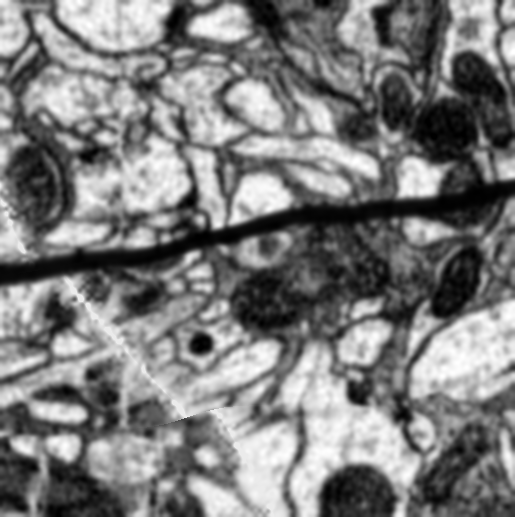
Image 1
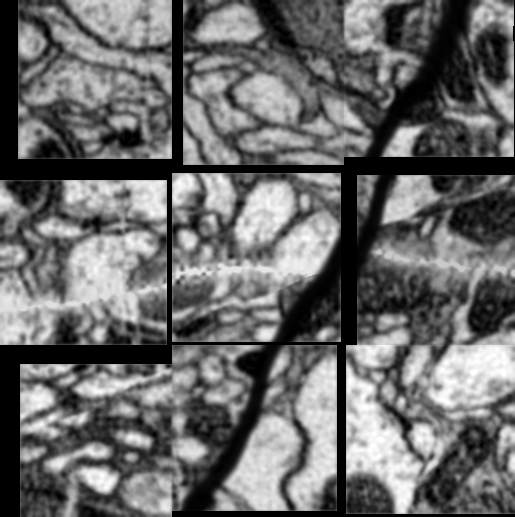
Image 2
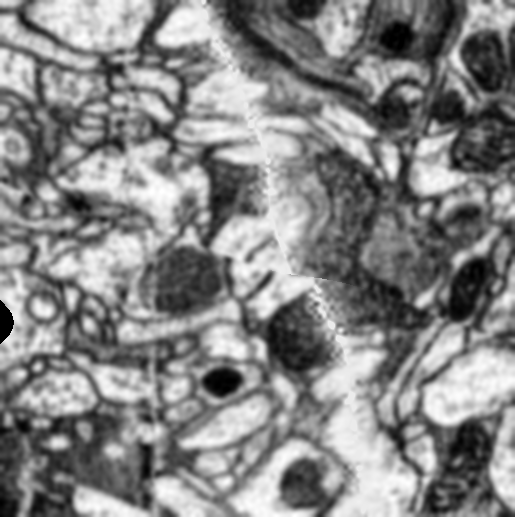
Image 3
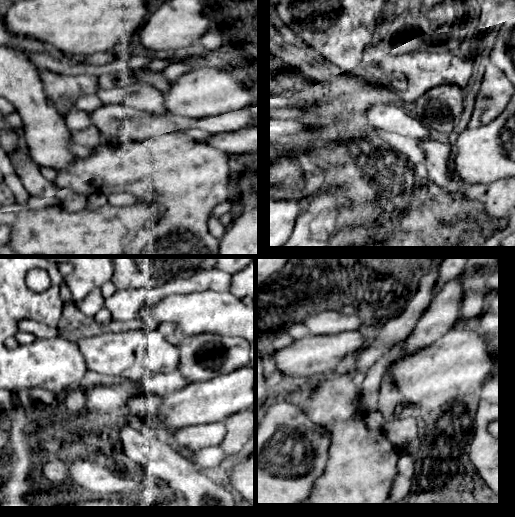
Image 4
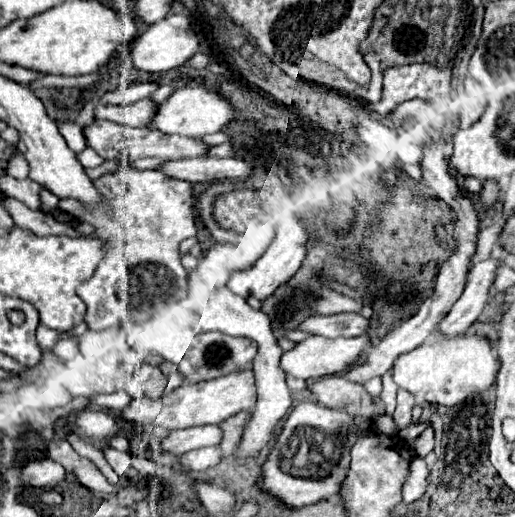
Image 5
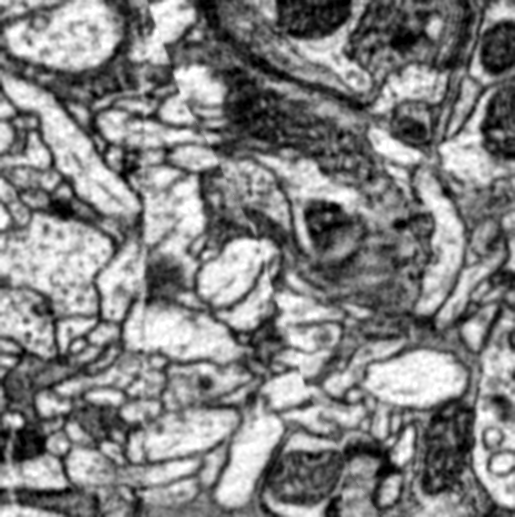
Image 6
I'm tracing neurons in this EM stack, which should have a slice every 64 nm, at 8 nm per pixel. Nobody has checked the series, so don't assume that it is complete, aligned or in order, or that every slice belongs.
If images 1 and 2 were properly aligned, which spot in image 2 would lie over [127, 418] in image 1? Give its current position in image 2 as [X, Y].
[174, 422]

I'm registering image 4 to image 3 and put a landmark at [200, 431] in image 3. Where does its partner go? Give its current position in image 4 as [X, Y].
[194, 403]

